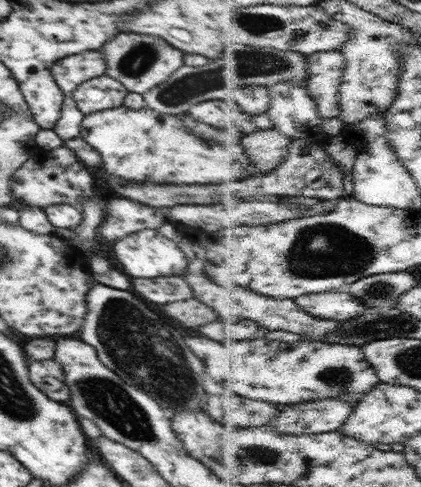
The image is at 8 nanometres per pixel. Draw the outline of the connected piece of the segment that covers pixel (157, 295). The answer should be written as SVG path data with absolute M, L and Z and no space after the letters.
M162 276L162 278L134 278L134 292L154 304L168 304L176 300L192 298L190 286L180 276Z

